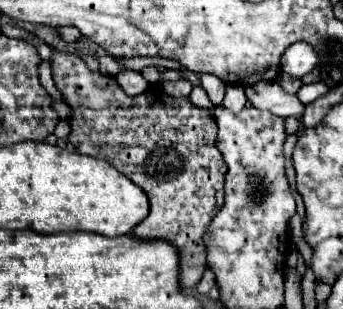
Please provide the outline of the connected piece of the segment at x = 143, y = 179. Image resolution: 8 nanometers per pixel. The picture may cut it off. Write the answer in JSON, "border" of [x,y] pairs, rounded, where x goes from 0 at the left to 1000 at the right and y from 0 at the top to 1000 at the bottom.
{"border":[[[157,168],[152,233],[163,285],[187,304],[187,324],[210,350],[210,427],[198,453],[233,498],[309,518],[420,615],[437,647],[437,693],[385,744],[385,757],[408,777],[484,777],[490,790],[513,796],[525,822],[525,932],[536,945],[566,932],[601,874],[601,796],[589,790],[589,757],[653,660],[656,634],[662,540],[630,479],[636,414],[624,382],[601,356],[566,343],[548,317],[496,317],[466,285],[437,285],[420,304],[373,324],[373,304],[350,285],[332,246],[303,246],[292,233],[257,227],[239,188],[198,168]]]}

